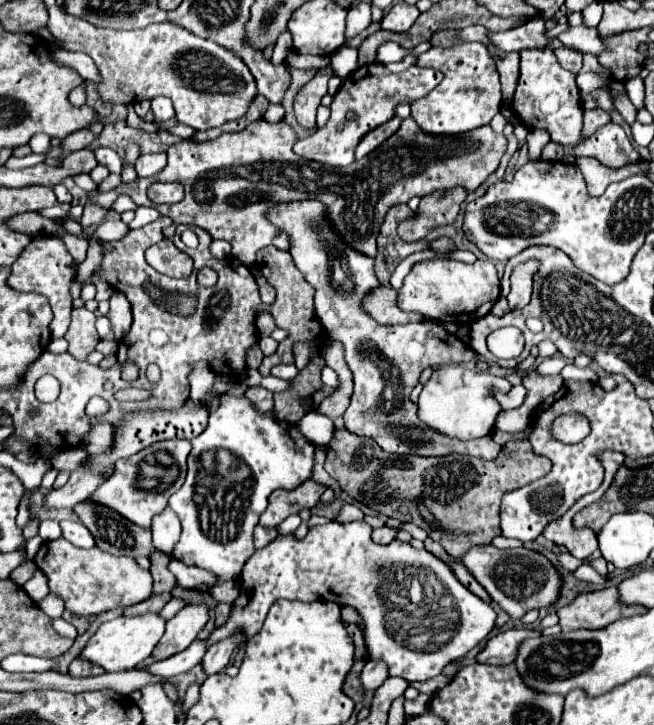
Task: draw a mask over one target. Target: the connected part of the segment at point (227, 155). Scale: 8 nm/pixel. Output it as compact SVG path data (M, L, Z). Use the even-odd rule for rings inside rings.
M413 117L403 119L399 131L389 137L389 141L345 169L297 157L293 153L295 141L297 133L285 121L269 123L265 119L257 119L243 131L223 133L215 141L199 145L191 143L189 139L179 141L167 149L167 165L153 177L139 177L133 183L121 185L107 193L91 193L91 197L95 203L111 209L119 193L127 193L135 205L153 207L161 215L177 221L177 225L197 225L213 239L229 241L233 247L233 257L247 267L253 267L255 253L267 245L275 245L283 251L289 249L287 235L269 225L265 219L267 209L271 209L275 203L295 199L319 199L329 207L329 219L335 223L337 233L353 249L375 257L379 227L385 213L393 205L407 203L411 197L425 197L429 193L455 187L463 187L467 193L473 193L499 167L499 161L507 149L505 135L497 135L491 125L473 129L469 133L459 133L457 137L433 137L431 133L421 133ZM157 181L181 183L185 187L185 199L175 205L151 203L147 197L147 187ZM301 189L341 189L341 193L307 193Z

